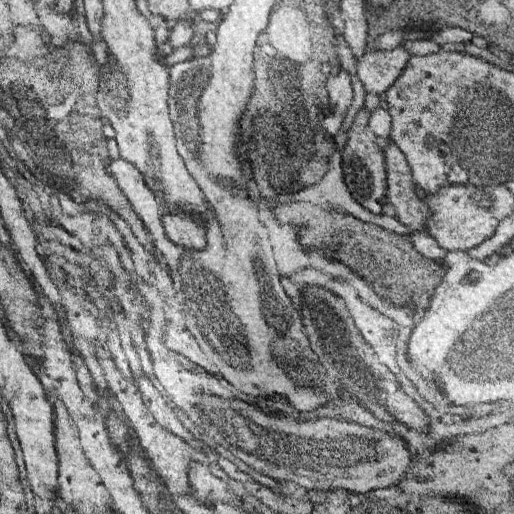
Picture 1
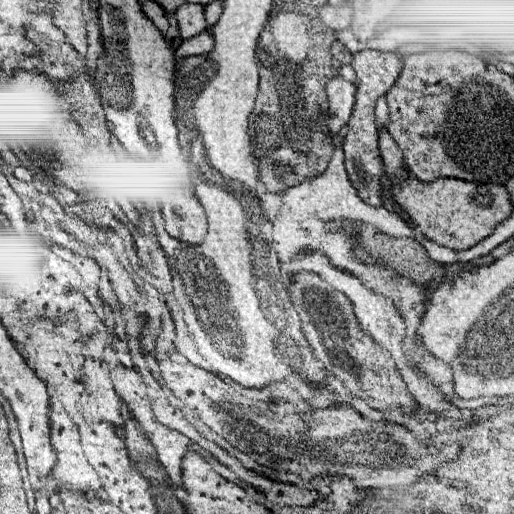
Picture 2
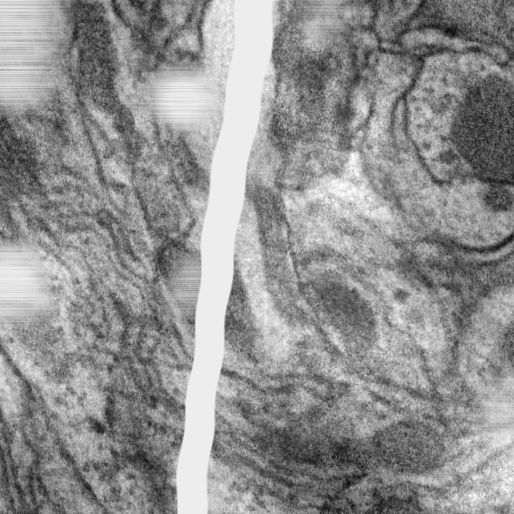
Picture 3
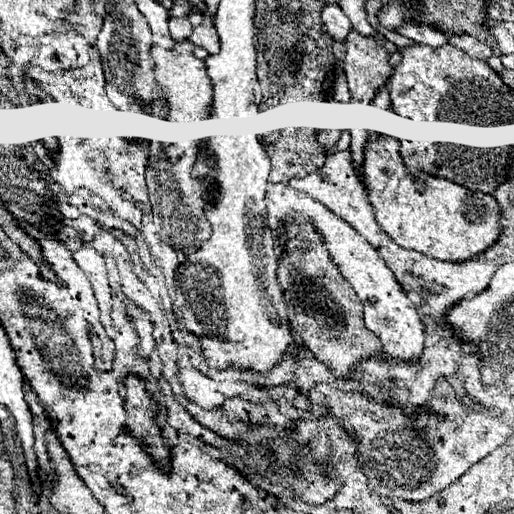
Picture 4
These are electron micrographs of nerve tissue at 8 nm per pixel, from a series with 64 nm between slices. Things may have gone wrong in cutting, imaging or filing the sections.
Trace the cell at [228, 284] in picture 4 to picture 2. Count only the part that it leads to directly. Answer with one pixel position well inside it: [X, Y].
[231, 288]

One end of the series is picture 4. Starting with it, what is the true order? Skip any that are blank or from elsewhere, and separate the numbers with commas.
4, 3, 2, 1

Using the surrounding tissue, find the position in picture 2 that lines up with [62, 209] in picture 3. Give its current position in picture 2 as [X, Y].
[79, 210]

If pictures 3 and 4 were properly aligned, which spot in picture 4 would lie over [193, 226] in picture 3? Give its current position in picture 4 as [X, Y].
[209, 241]

